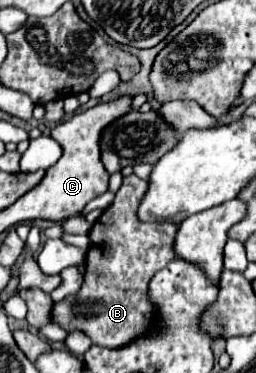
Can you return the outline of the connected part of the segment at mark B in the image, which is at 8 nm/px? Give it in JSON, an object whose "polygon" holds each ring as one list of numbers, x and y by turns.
{"polygon":[[136,174,124,178,112,206,102,212,90,230,90,250,86,256,82,290,58,302,52,312,52,322,58,322,68,332,82,330,94,344,104,348,128,346,156,328,156,306,148,298,148,284,154,272,176,258,174,238,178,224,142,222,136,214,146,190,148,182,140,180]]}

